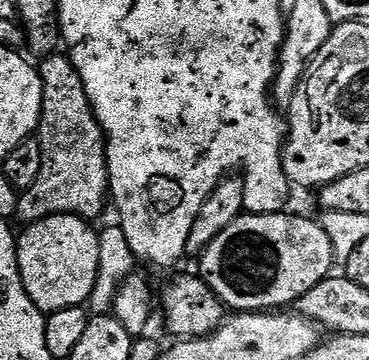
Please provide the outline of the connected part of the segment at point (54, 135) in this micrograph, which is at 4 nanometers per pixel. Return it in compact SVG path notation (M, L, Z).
M66 54L42 57L38 70L43 87L43 105L37 139L41 146L43 165L41 174L37 174L37 182L20 191L18 219L23 219L24 225L50 216L81 216L88 222L95 222L95 219L102 214L103 207L106 204L108 207L109 204L111 175L107 173L107 141L103 139L103 131L97 122L95 111L91 108L89 98L85 94L85 86L73 66L71 57Z

